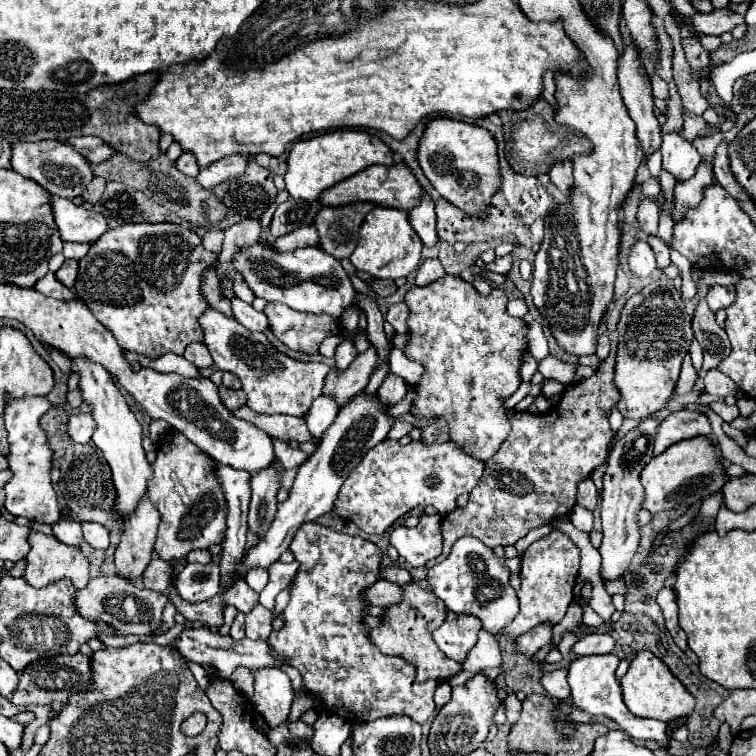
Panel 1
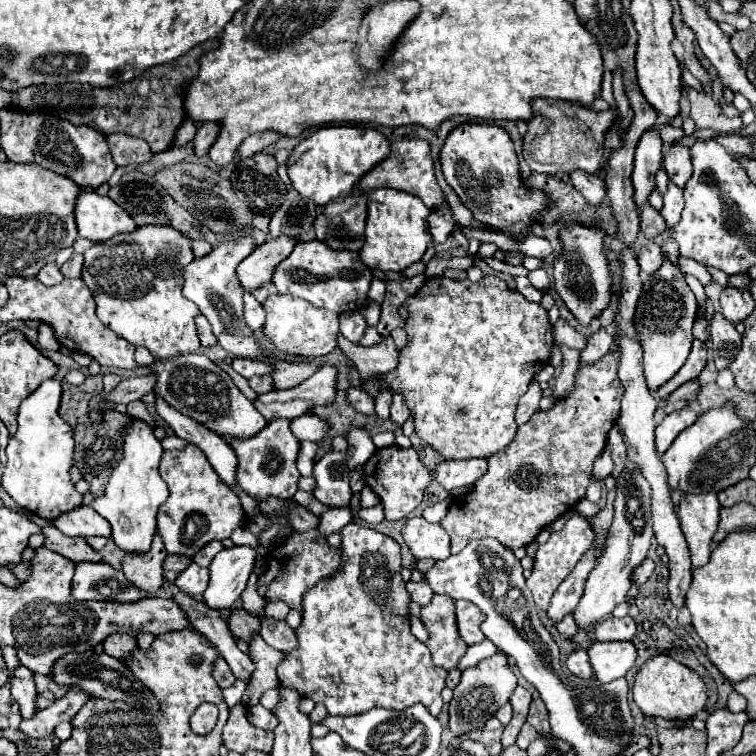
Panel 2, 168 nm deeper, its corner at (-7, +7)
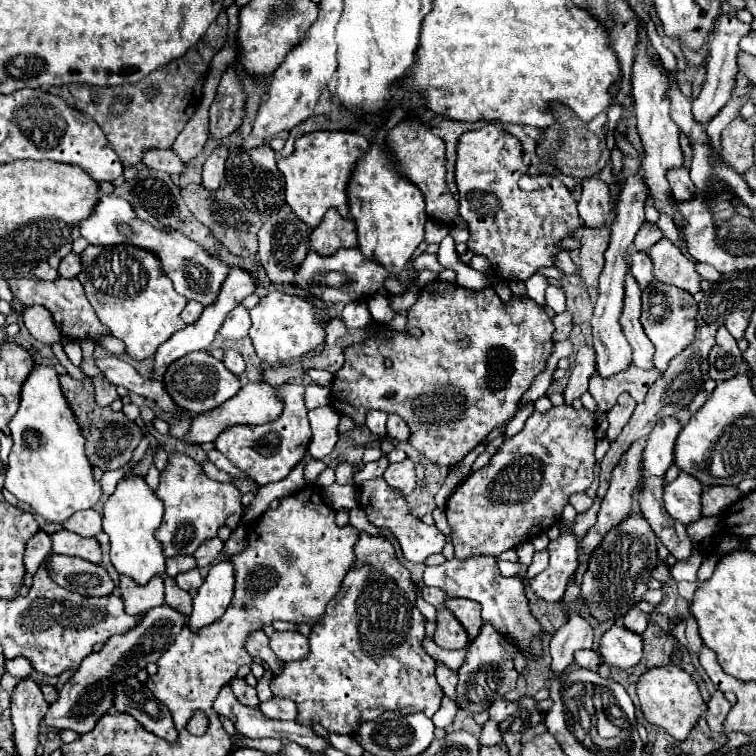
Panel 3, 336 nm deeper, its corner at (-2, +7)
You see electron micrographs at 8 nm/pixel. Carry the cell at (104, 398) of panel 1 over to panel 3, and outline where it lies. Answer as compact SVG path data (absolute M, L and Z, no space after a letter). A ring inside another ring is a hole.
M122 478L114 494L104 504L104 532L110 536L110 560L118 574L130 576L136 584L148 584L152 576L160 576L166 570L166 556L162 544L156 540L156 530L162 522L162 502L154 490L148 488L144 478Z

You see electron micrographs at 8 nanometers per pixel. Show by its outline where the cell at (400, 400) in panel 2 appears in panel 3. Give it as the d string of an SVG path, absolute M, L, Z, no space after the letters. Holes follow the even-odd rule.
M390 414L390 416L388 416L388 436L394 438L394 440L398 440L398 442L404 442L404 440L410 438L408 426L406 426L404 420L402 420L400 416L396 416L396 414Z

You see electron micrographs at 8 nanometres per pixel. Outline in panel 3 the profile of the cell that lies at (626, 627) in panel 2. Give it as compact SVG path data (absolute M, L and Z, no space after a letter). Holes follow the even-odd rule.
M632 608L632 610L624 616L624 626L626 626L628 630L636 632L636 634L642 634L642 632L646 630L648 622L650 622L650 614L642 612L640 608Z

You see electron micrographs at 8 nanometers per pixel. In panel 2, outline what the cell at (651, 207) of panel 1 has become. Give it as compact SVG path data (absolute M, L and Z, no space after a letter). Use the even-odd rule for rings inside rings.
M645 204L645 208L641 210L641 232L645 234L645 238L653 240L657 234L661 234L667 228L665 220L661 218L659 210L655 210L651 204Z

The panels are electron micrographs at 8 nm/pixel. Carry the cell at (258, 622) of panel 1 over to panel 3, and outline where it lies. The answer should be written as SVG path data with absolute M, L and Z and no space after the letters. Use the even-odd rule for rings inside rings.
M276 632L270 638L270 648L284 662L302 660L310 652L308 638L302 636L300 632Z

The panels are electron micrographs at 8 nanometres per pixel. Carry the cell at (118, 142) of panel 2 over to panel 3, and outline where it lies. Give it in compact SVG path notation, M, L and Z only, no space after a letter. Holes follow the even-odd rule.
M148 150L148 152L142 156L142 162L144 162L148 168L162 170L162 172L168 172L168 174L174 174L174 176L180 176L182 170L184 170L184 164L182 164L182 160L174 154L174 150Z

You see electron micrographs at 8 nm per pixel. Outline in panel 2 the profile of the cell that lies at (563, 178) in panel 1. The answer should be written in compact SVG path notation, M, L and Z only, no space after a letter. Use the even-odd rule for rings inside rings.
M573 170L571 174L571 184L575 190L583 194L583 198L589 204L599 204L605 196L605 180L597 174L589 174L585 170Z

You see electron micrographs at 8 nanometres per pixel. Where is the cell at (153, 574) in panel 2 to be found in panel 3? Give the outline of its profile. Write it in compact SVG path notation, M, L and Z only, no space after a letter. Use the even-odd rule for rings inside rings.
M120 576L120 596L124 600L126 612L130 616L140 616L148 608L164 604L162 578L154 576L146 586L140 586L132 578L128 578L128 576Z

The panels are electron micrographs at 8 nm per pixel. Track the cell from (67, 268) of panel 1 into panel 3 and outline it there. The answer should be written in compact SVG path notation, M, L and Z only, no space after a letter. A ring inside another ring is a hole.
M74 252L64 256L62 262L60 262L60 268L58 268L58 274L62 278L76 278L78 272L80 272L80 256L74 254Z

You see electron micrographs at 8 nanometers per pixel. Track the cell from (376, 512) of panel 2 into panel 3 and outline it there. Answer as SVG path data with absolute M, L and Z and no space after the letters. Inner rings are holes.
M372 478L372 480L364 480L360 484L360 506L366 512L368 520L378 528L388 528L400 542L402 554L406 560L410 562L424 562L428 556L442 552L444 548L444 534L436 528L436 526L428 526L424 524L420 518L414 518L410 514L410 508L406 504L406 498L400 494L394 494L392 488L388 488L388 484L384 484L382 478Z

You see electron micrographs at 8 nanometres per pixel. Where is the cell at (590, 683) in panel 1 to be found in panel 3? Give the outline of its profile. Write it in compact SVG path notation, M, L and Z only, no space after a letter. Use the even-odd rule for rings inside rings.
M614 624L600 640L600 658L602 658L602 664L598 668L598 674L602 678L608 678L610 675L610 668L632 668L640 662L642 658L642 636L636 634L636 632L630 632L628 628L624 628L622 624Z

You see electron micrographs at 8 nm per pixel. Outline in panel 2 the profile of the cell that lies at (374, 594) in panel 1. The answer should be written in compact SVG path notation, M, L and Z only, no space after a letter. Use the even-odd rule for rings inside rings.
M409 580L407 584L405 584L405 588L407 588L407 592L409 592L409 598L413 600L413 602L417 602L417 604L427 604L429 600L431 600L431 596L433 596L433 590L429 588L429 582L427 580L423 580L423 582L413 582L413 580Z

